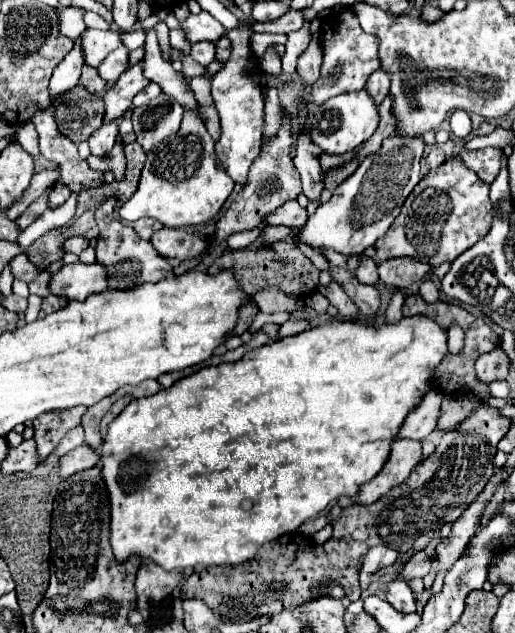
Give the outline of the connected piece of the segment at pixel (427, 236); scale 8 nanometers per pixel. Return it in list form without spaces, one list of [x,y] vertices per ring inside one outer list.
[[[458,156],[448,158],[440,168],[416,184],[386,236],[370,246],[364,256],[370,256],[376,264],[398,256],[412,256],[428,262],[432,268],[442,262],[452,262],[466,248],[472,248],[478,240],[482,240],[482,236],[488,234],[494,218],[488,190],[490,186],[482,184],[478,174],[470,172]]]

